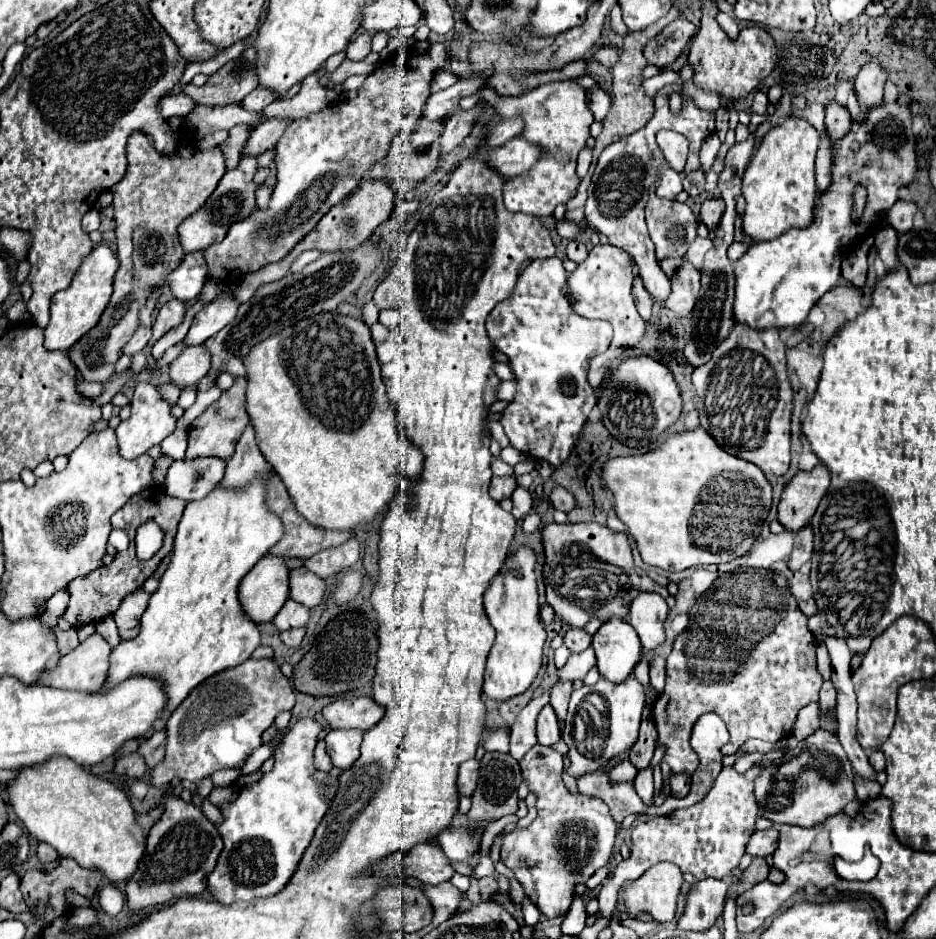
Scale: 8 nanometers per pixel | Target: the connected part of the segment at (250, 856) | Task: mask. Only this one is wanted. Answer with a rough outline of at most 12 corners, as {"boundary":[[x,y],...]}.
{"boundary":[[300,719],[216,827],[218,903],[276,895],[328,809]]}

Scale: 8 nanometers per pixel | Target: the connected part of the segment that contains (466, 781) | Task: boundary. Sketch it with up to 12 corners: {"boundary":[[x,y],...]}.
{"boundary":[[478,761],[458,769],[458,795],[472,797],[478,781]]}

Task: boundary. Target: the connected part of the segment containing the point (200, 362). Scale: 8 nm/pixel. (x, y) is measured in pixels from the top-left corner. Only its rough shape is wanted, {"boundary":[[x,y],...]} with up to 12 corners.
{"boundary":[[186,347],[170,363],[180,389],[194,387],[210,371],[206,347]]}

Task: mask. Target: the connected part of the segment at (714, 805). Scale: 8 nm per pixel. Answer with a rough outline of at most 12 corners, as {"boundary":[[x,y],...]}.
{"boundary":[[724,767],[696,805],[638,821],[630,857],[598,893],[660,861],[684,881],[726,879],[754,833],[754,779]]}

